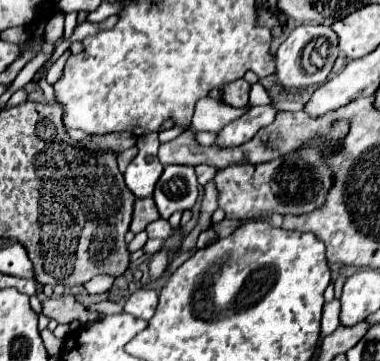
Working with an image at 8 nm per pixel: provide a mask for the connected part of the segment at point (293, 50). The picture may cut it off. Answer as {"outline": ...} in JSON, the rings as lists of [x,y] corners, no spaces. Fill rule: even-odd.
{"outline":[[[301,24],[297,26],[289,38],[277,48],[277,80],[283,88],[307,88],[307,86],[313,86],[313,84],[323,84],[333,68],[333,62],[337,58],[337,34],[327,28],[327,26],[315,26],[315,24]],[[317,38],[323,38],[327,40],[329,44],[329,52],[327,52],[327,58],[325,58],[325,64],[313,72],[313,74],[307,74],[303,64],[301,64],[301,58],[303,58],[303,48],[317,40]]]}

